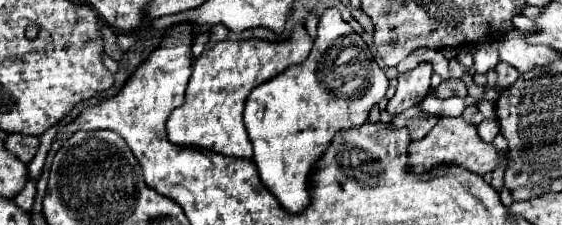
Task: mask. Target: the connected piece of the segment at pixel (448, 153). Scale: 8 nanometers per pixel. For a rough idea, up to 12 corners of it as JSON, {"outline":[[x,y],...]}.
{"outline":[[441,117],[411,143],[411,171],[457,163],[477,175],[507,153],[479,137],[477,127]]}

